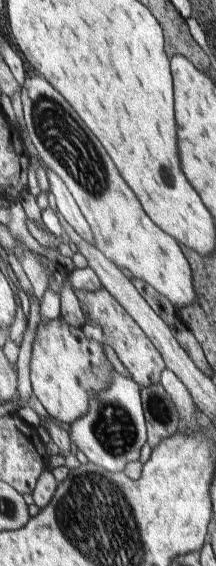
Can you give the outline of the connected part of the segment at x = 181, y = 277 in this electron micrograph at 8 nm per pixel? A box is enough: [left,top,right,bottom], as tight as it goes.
[21,75,197,311]

